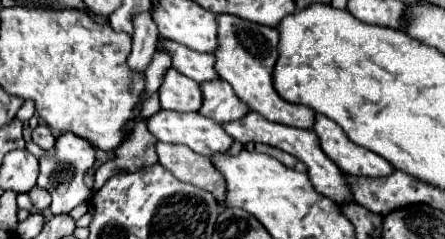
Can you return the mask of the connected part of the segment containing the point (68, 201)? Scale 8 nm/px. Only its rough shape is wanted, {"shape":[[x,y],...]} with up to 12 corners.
{"shape":[[70,131],[54,155],[38,157],[38,187],[50,211],[70,213],[90,195],[84,185],[94,147]]}

